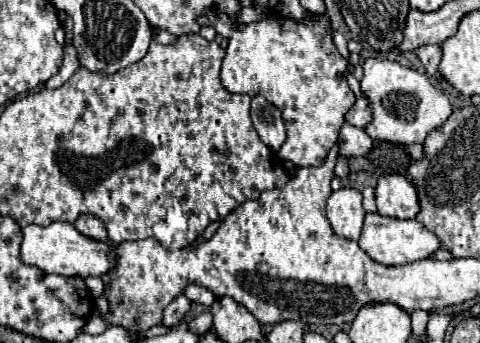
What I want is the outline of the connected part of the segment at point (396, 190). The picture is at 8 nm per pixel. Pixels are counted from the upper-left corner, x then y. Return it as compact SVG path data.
M388 174L378 180L376 206L380 216L390 218L414 218L420 210L416 188L402 174Z

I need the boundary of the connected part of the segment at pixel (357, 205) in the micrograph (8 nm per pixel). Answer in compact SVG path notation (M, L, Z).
M342 188L332 192L326 202L326 218L332 230L350 240L358 240L362 222L364 222L364 208L362 208L362 194L354 188Z

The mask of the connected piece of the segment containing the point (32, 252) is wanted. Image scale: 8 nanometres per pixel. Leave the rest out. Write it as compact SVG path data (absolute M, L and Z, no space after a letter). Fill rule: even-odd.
M52 222L48 226L28 224L22 228L22 242L20 242L20 260L24 264L36 266L46 274L60 274L60 276L102 276L110 268L114 268L114 258L108 256L110 242L96 242L92 238L82 236L72 224L68 222Z

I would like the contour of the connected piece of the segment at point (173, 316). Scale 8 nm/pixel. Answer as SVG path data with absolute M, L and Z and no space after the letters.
M182 294L176 300L172 300L164 310L164 326L176 326L182 320L190 308L190 300Z

